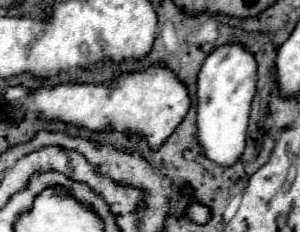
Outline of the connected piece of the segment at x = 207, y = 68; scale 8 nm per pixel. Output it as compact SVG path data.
M224 45L214 49L200 73L198 73L198 105L196 105L196 127L198 143L206 159L216 165L234 165L246 147L246 129L250 117L250 103L256 93L256 61L240 45Z

